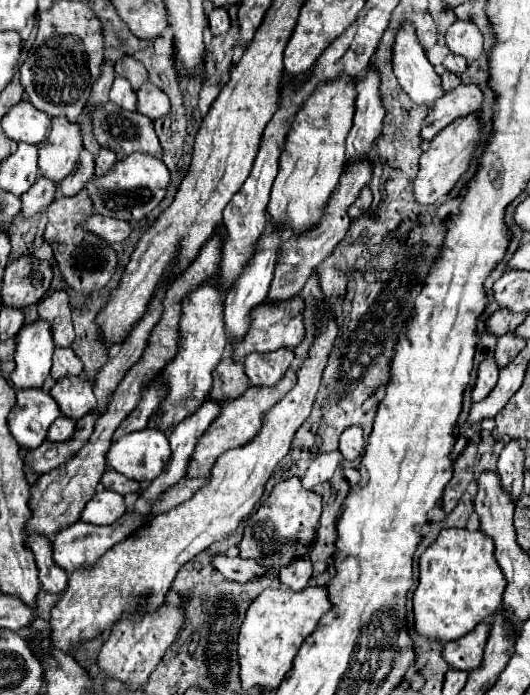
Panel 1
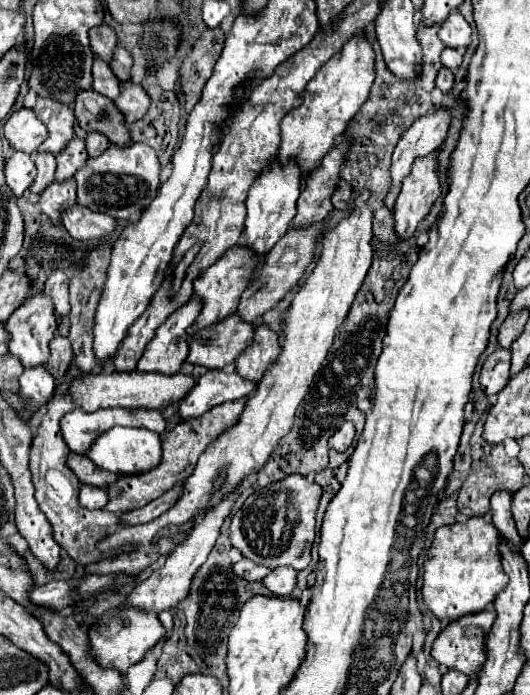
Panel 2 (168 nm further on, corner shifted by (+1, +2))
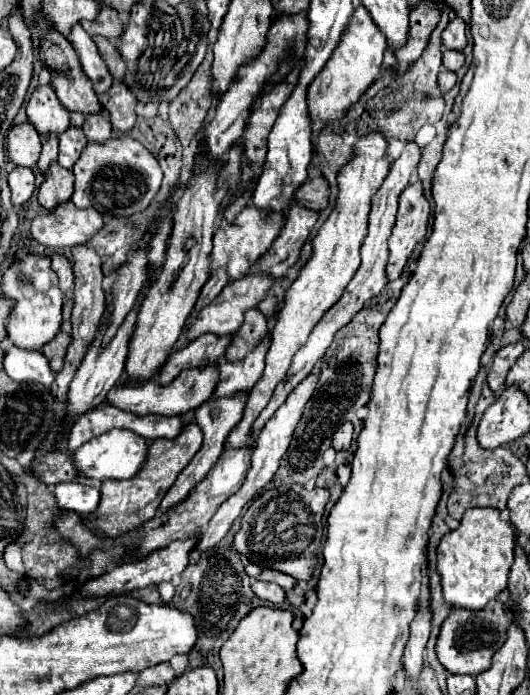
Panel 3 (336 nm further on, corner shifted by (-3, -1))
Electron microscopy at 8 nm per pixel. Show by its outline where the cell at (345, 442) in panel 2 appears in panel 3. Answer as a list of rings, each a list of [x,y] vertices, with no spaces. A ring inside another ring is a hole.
[[[344,422],[342,426],[338,426],[338,430],[332,436],[332,446],[336,450],[348,450],[350,448],[350,440],[352,440],[352,424]]]

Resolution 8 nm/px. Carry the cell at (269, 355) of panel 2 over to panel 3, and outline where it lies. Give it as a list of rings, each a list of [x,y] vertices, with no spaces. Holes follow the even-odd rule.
[[[258,308],[246,310],[244,322],[234,332],[234,338],[230,340],[224,358],[228,362],[236,362],[236,360],[244,358],[246,352],[250,352],[260,342],[260,338],[266,336],[266,332],[268,332],[268,320],[264,318],[264,314]]]

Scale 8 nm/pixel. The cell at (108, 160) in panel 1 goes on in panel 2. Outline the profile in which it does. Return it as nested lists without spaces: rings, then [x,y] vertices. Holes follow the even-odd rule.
[[[88,133],[86,147],[88,147],[88,155],[94,159],[94,157],[102,155],[110,147],[110,143],[108,143],[108,139],[102,133]]]

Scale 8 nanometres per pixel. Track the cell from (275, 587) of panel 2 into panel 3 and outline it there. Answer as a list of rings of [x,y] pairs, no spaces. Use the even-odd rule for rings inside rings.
[[[252,582],[252,592],[266,602],[280,604],[286,600],[286,592],[280,586],[274,586],[272,582]]]

